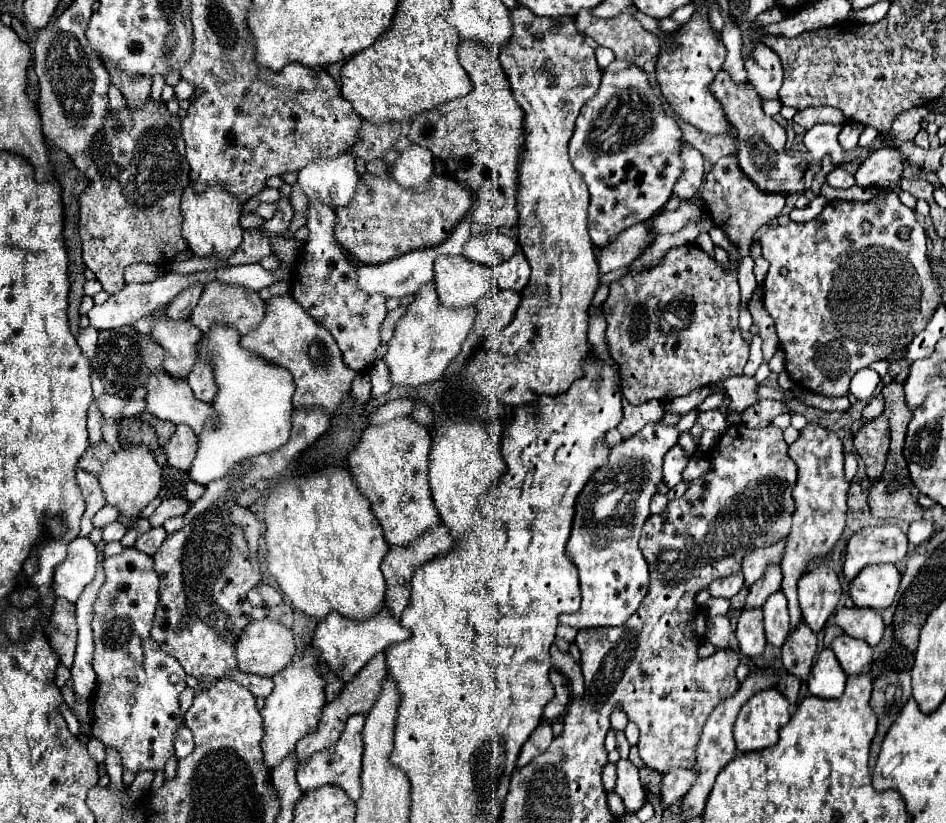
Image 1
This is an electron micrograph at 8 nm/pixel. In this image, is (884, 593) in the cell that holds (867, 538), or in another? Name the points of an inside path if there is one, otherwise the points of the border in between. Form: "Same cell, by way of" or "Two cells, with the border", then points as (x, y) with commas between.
Two cells, with the border (849, 583), (867, 565), (881, 563), (894, 563), (898, 565)

